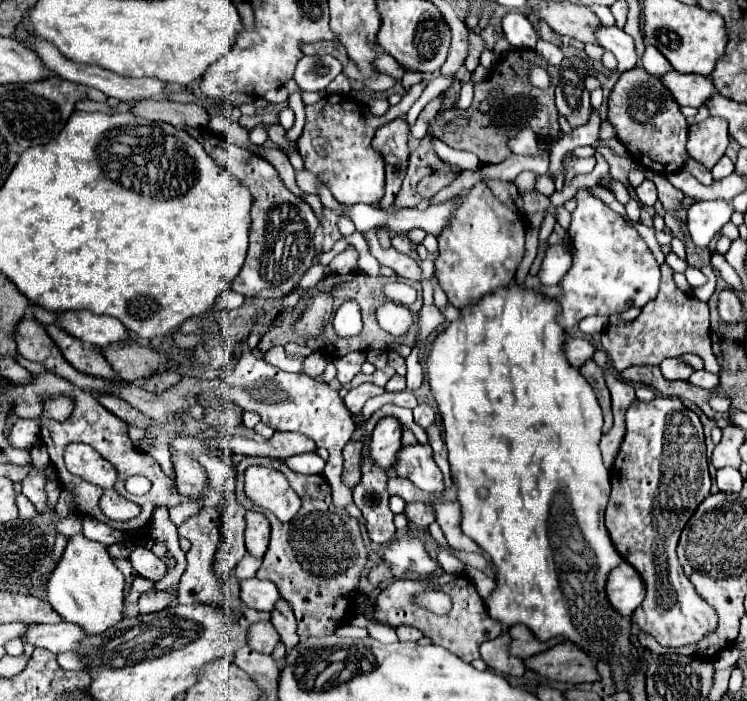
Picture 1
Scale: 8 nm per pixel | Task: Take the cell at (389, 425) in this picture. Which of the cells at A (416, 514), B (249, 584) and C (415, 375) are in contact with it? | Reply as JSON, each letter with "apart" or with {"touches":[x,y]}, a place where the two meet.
{"A":"apart","B":"apart","C":"apart"}

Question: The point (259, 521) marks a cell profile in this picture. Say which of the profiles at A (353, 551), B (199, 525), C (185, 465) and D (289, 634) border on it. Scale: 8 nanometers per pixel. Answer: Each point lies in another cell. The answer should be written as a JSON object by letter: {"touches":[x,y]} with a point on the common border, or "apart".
{"A":{"touches":[270,534]},"B":"apart","C":"apart","D":"apart"}

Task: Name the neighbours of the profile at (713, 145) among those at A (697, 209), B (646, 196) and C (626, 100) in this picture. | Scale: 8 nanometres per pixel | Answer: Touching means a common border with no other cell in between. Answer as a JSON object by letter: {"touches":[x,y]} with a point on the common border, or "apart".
{"A":"apart","B":"apart","C":{"touches":[686,141]}}

